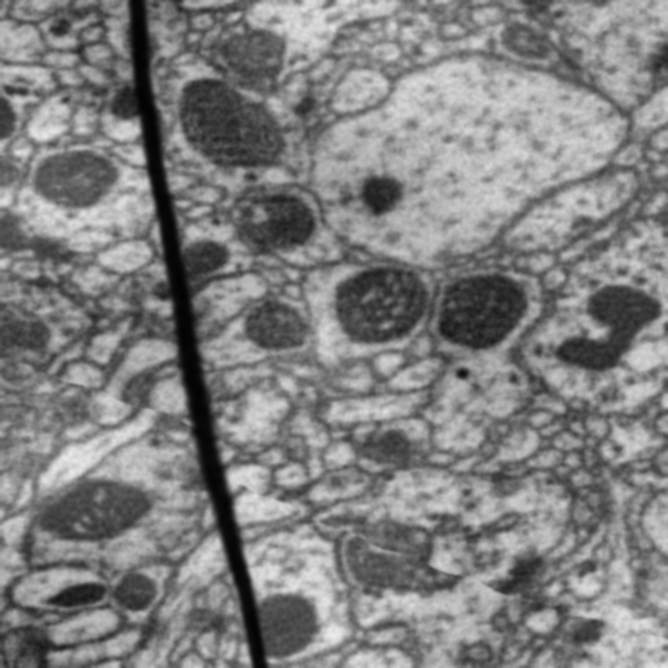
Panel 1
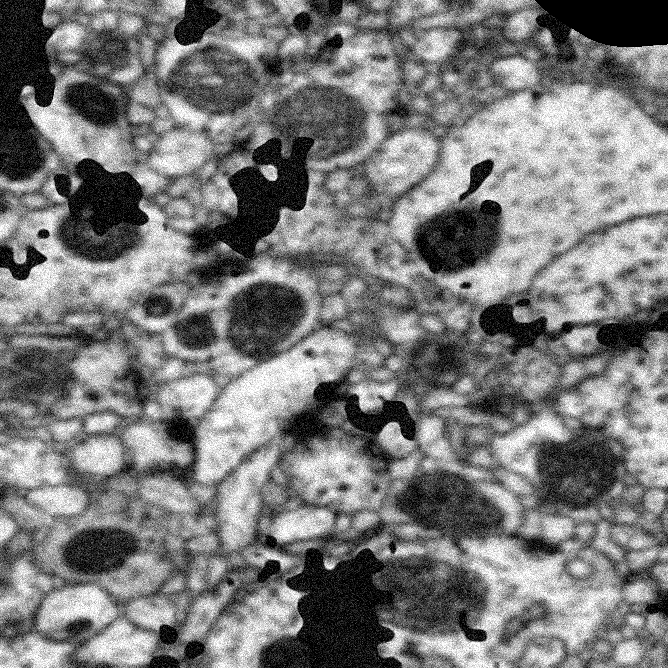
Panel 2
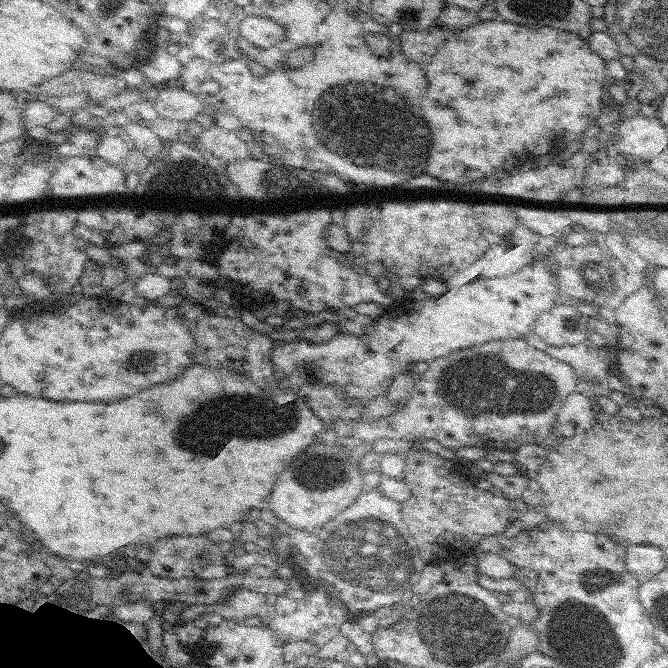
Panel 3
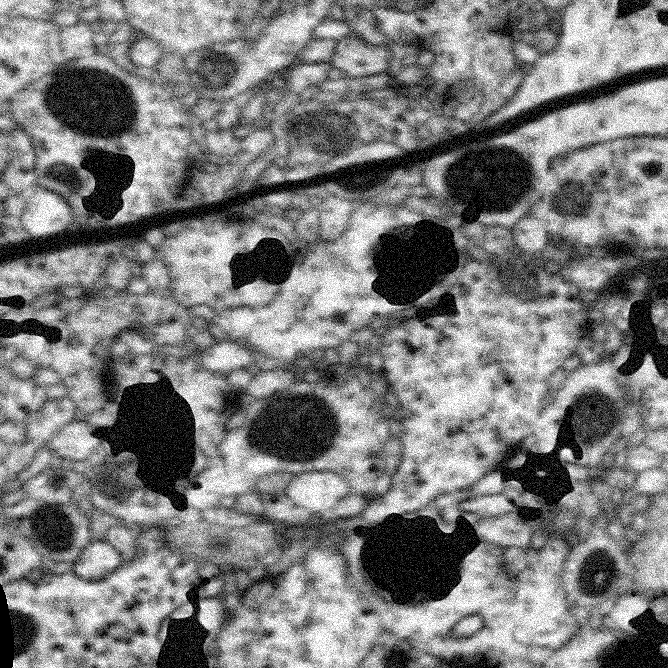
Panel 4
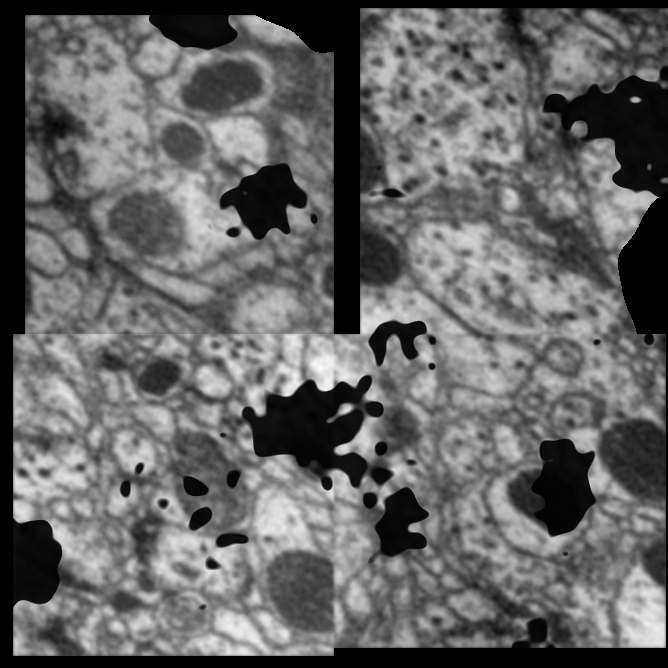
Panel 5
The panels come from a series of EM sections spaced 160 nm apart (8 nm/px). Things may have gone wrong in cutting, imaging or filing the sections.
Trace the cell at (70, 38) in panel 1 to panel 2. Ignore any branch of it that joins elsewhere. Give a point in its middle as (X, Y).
(115, 55)

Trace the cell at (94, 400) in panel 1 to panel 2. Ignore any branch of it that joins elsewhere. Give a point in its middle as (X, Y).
(103, 456)

